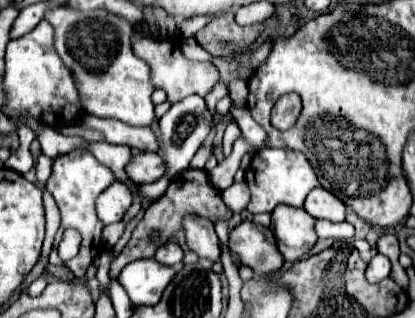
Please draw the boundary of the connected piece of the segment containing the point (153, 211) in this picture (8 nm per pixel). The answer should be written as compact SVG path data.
M188 169L186 173L180 173L178 177L172 179L170 187L166 189L166 193L152 201L150 207L146 209L142 221L136 225L136 229L132 231L130 241L126 243L126 247L122 249L122 253L112 261L110 269L114 269L114 275L118 277L120 271L124 269L124 265L138 261L138 259L148 259L154 255L154 251L164 245L174 231L180 231L180 219L184 215L202 215L208 217L210 221L216 221L218 217L226 217L230 219L230 209L226 209L226 205L220 199L220 193L206 181L206 171L200 169Z

